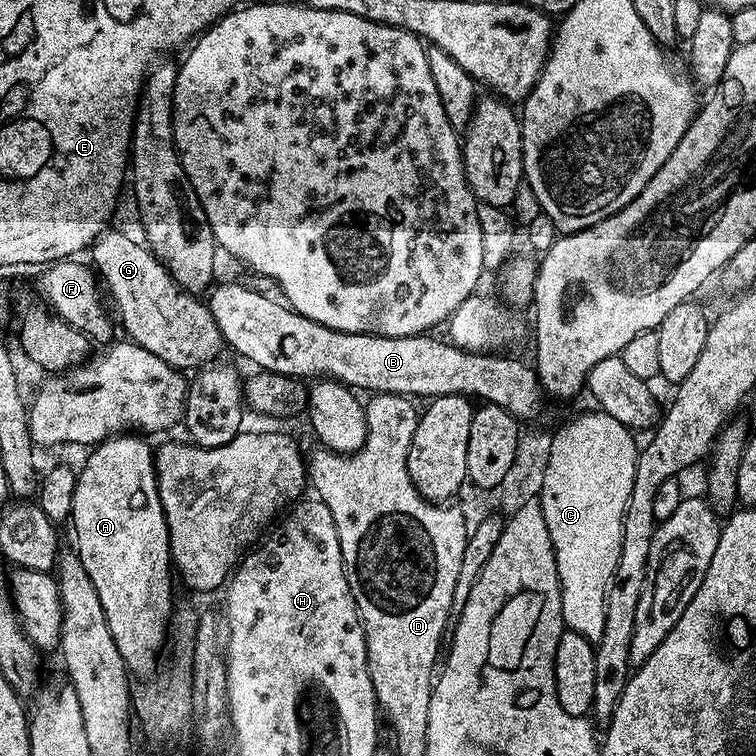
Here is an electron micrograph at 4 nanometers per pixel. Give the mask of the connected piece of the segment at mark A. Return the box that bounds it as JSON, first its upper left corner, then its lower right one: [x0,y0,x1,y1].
[70,434,173,672]

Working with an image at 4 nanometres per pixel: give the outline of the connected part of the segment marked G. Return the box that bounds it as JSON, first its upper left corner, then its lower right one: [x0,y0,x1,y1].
[90,230,226,370]

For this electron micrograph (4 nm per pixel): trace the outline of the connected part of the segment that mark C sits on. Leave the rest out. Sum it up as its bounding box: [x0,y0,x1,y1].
[538,410,638,642]

